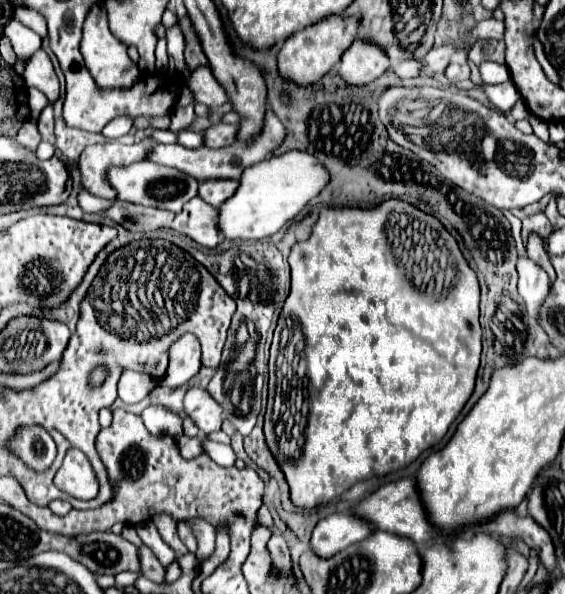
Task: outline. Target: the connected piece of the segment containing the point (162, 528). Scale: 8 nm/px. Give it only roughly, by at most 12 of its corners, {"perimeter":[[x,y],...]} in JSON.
{"perimeter":[[166,513],[152,519],[162,539],[176,555],[188,553],[176,529],[178,521]]}

